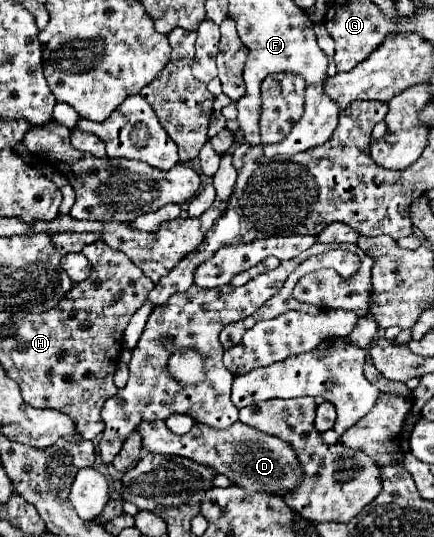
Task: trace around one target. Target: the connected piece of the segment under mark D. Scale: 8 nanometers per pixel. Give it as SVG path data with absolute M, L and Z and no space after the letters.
M157 420L157 422L143 422L139 426L139 432L143 434L143 448L147 448L149 452L173 454L199 462L207 468L213 468L217 474L227 476L233 484L239 484L247 492L285 496L291 490L299 488L299 482L303 480L303 470L289 442L283 442L281 438L249 428L239 420L227 430L215 430L203 424L193 424L193 428L185 436L173 434L161 420Z

